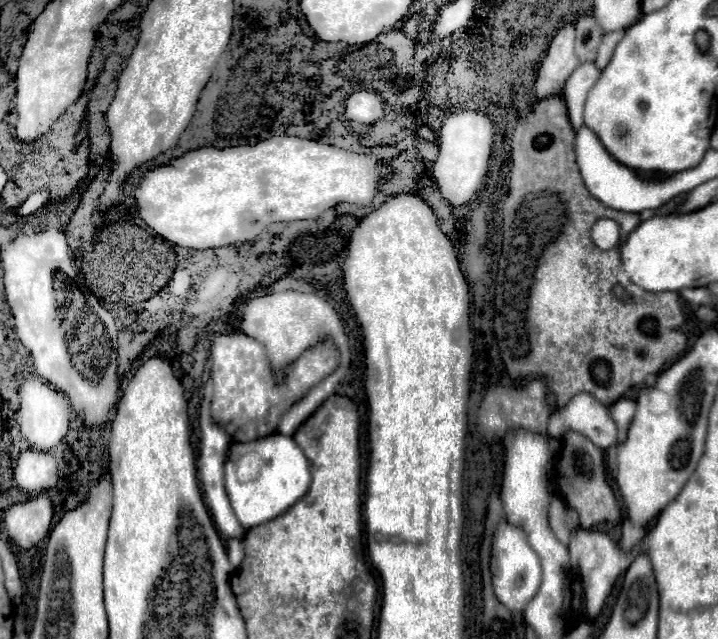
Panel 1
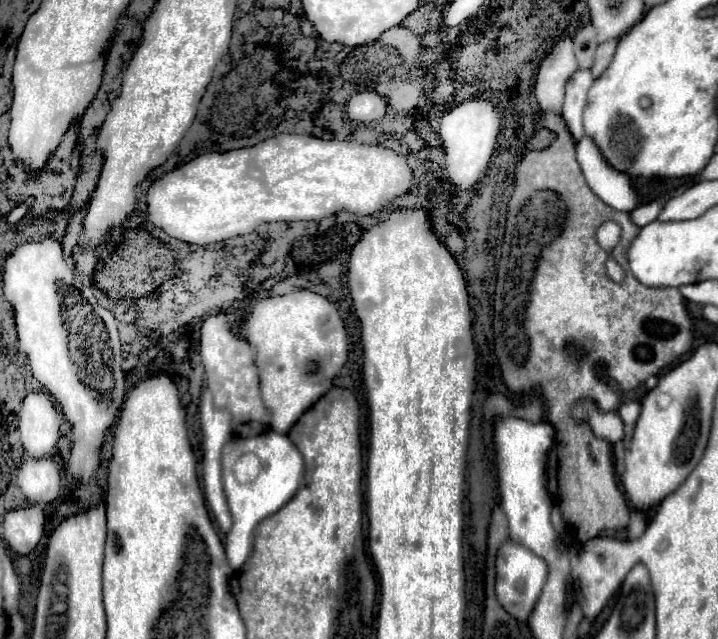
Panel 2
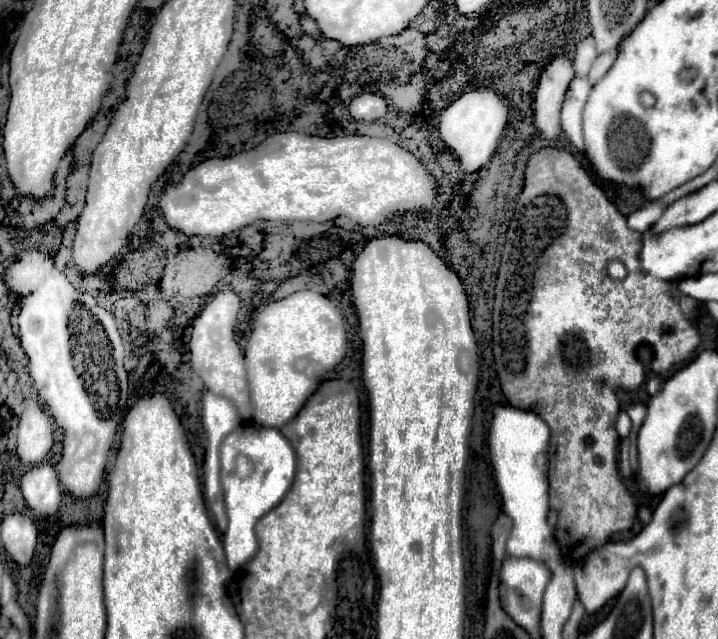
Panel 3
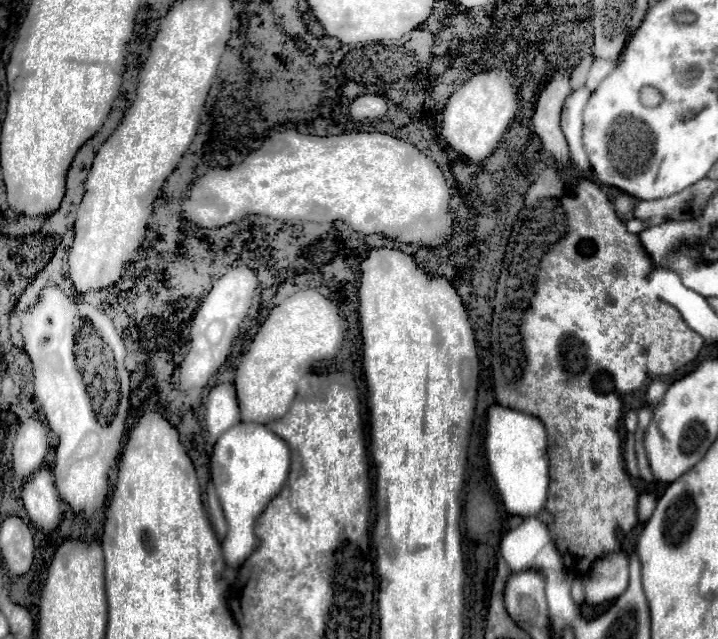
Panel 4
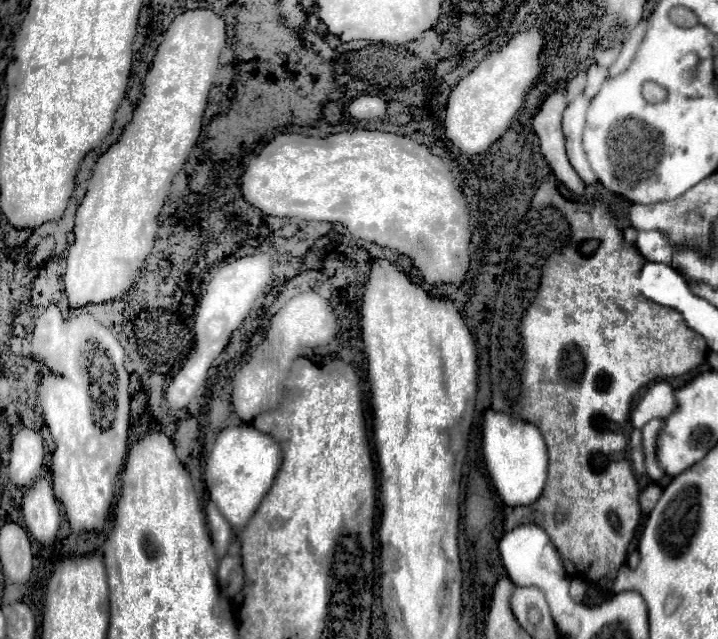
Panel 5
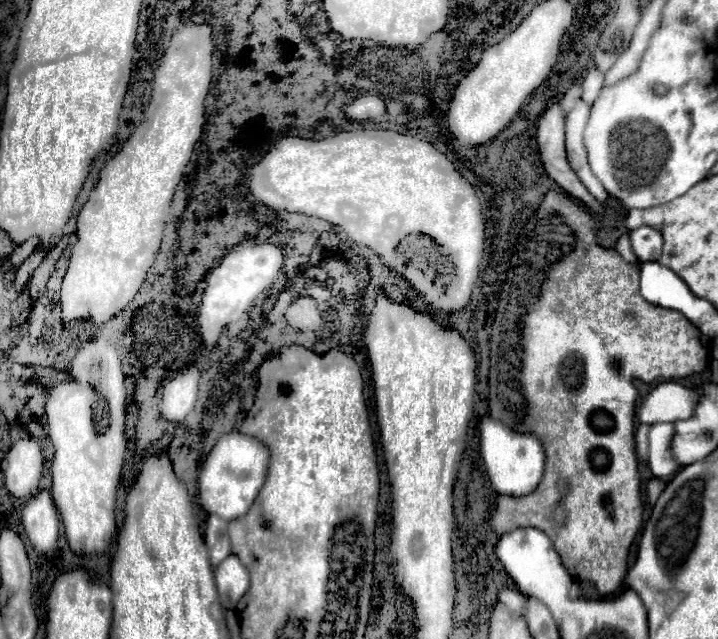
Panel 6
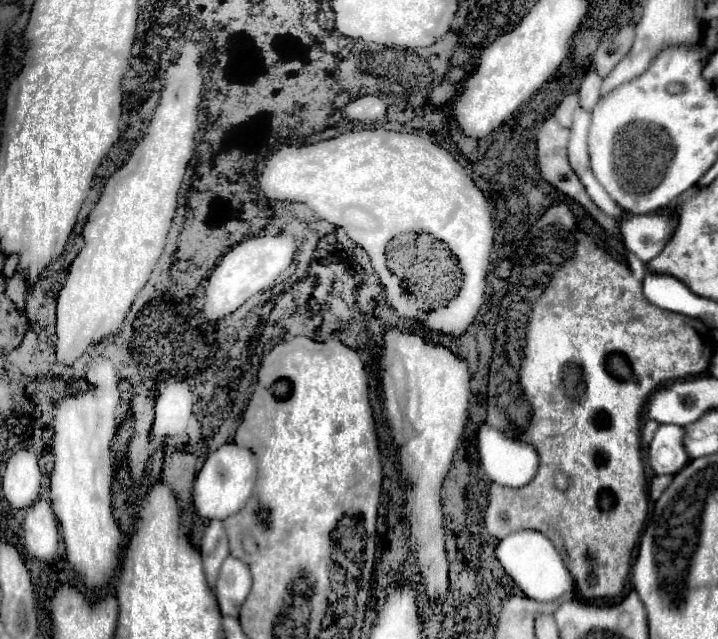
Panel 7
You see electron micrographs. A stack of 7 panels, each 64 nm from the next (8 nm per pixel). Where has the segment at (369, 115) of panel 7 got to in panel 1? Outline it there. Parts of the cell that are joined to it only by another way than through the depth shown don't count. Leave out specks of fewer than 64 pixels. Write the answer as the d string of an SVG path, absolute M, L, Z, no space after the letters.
M368 90L352 92L344 102L344 118L356 124L374 124L384 116L384 104L378 94Z

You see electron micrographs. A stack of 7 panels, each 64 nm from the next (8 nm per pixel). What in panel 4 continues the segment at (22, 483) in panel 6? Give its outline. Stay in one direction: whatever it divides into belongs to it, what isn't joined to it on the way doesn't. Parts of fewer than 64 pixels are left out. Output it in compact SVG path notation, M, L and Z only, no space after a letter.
M30 416L28 420L20 422L16 440L14 440L14 472L20 478L28 478L30 472L36 472L42 468L44 458L50 450L48 444L48 430L42 420L36 416Z

